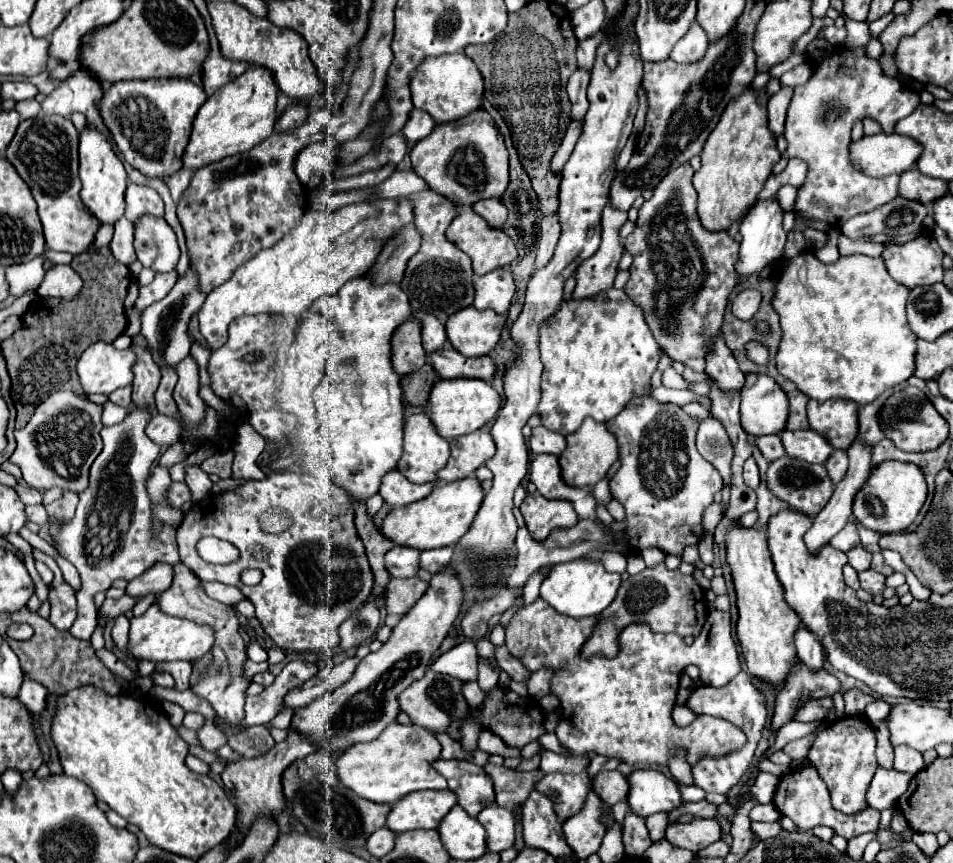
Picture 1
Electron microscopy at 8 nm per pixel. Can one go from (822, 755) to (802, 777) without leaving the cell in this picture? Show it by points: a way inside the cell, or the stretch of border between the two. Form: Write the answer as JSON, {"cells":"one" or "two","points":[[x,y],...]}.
{"cells":"two","points":[[811,764],[817,768],[821,778],[825,781],[835,810],[845,814],[854,814],[868,807]]}

